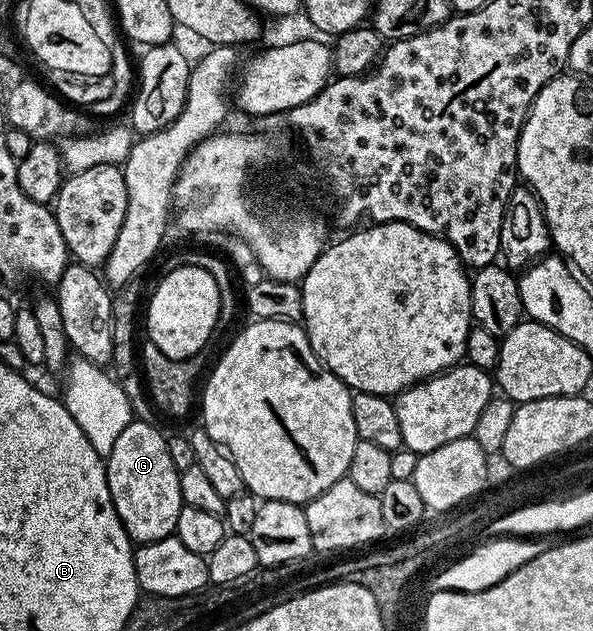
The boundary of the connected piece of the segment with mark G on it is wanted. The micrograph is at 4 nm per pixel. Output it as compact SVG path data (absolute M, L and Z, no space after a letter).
M133 418L126 430L122 430L122 434L114 441L114 450L110 450L106 458L106 467L110 498L114 502L118 518L124 523L129 540L137 545L149 544L175 533L178 514L184 508L184 499L180 489L180 469L174 466L170 458L168 436L165 433L160 433L148 420Z

